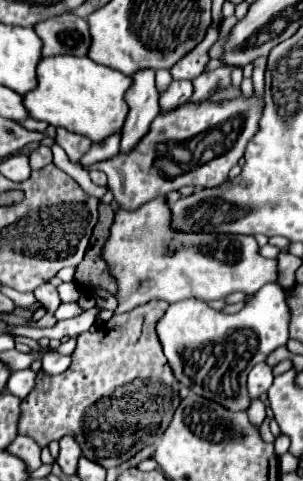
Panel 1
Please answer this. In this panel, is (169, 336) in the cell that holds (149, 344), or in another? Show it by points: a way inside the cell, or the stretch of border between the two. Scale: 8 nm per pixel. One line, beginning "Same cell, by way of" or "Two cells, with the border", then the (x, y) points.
Two cells, with the border (169, 304), (164, 318), (160, 319), (156, 329), (164, 355), (176, 379), (182, 386)

